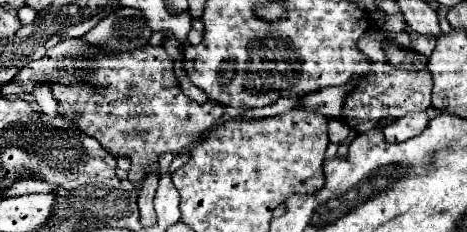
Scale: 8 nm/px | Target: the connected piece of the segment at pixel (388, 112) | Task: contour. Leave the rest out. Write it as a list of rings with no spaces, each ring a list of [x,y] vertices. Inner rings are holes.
[[[369,30],[361,40],[359,40],[359,50],[363,50],[371,62],[375,64],[371,74],[367,74],[359,86],[347,96],[345,106],[343,106],[343,118],[345,120],[357,120],[357,118],[369,118],[379,122],[385,116],[391,118],[401,118],[409,112],[421,112],[431,104],[431,90],[433,90],[433,78],[429,70],[399,70],[393,64],[389,64],[385,58],[383,42],[387,38],[387,32],[383,30]]]

